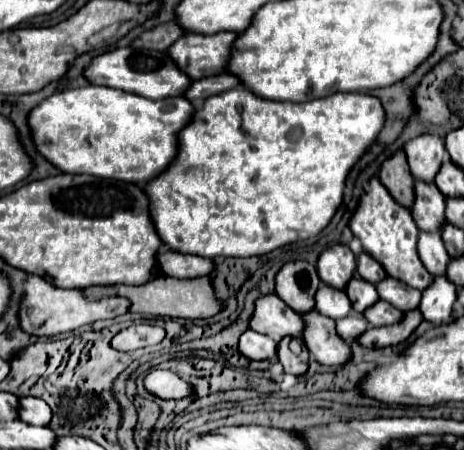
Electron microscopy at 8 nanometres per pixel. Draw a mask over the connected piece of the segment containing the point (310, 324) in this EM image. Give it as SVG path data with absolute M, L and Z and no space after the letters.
M317 310L311 314L301 314L307 322L303 330L303 342L319 364L345 364L351 358L347 342L343 342L335 332L335 322Z

